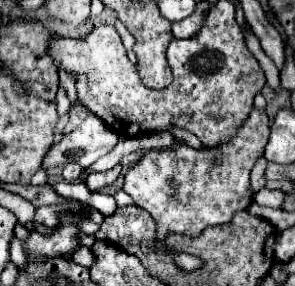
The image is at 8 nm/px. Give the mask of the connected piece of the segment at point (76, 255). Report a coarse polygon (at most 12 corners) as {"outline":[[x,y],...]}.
{"outline":[[86,245],[72,251],[72,261],[84,267],[94,263],[94,255]]}

